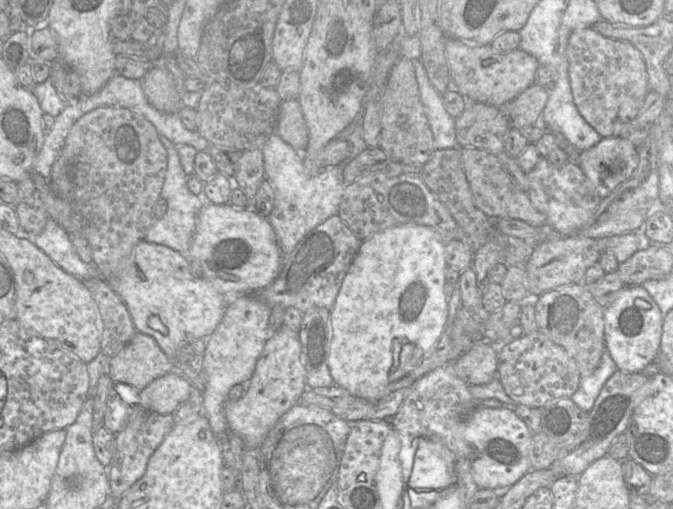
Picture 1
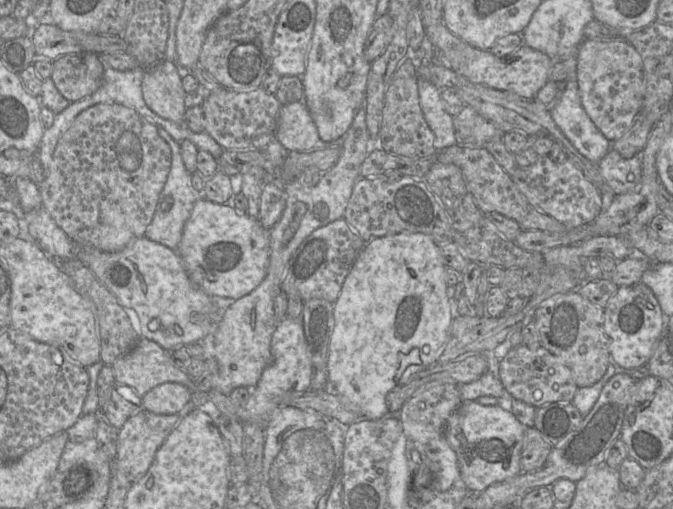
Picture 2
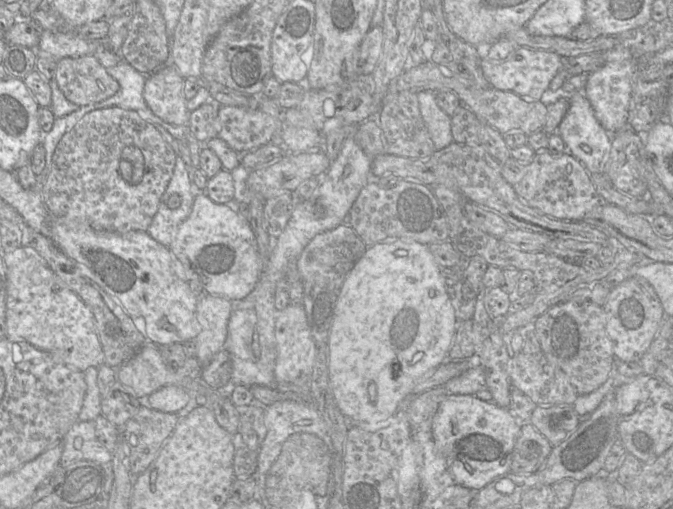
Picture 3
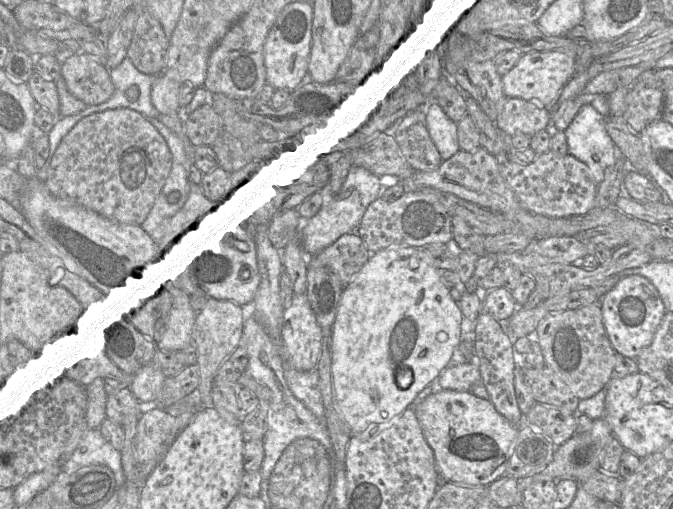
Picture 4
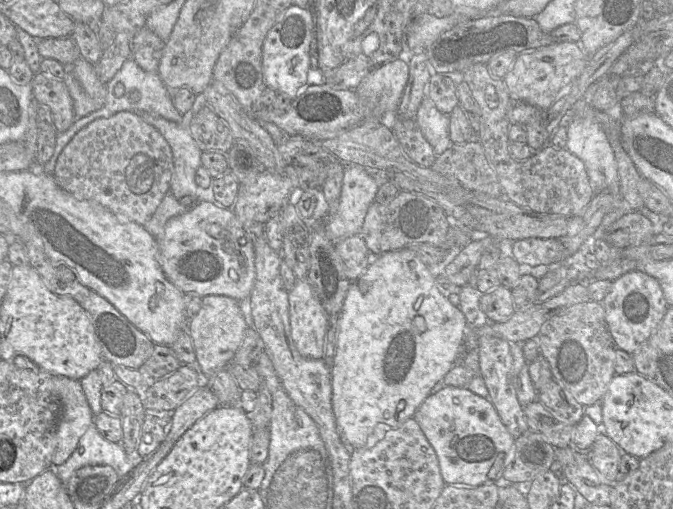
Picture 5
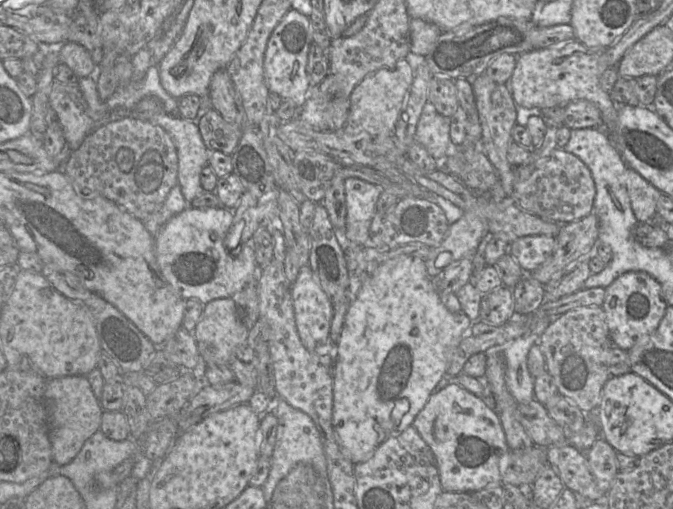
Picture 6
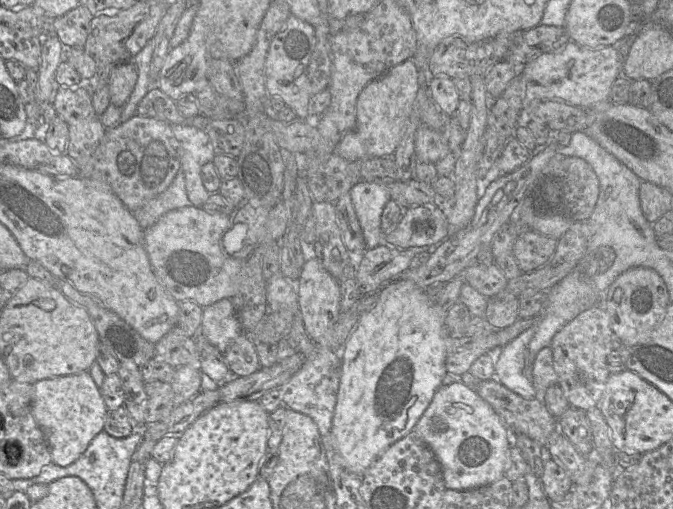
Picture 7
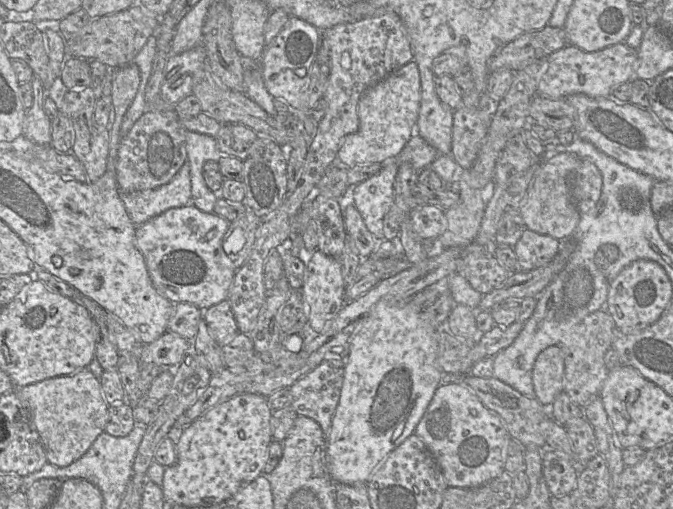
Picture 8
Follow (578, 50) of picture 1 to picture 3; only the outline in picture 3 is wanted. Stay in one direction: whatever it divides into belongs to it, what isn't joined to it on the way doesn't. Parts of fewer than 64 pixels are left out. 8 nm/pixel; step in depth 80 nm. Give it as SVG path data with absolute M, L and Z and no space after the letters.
M616 45L615 47L611 48L610 50L607 50L606 52L603 52L603 57L604 57L604 63L601 67L599 67L598 69L596 69L595 71L592 71L592 72L583 72L583 73L589 73L588 79L587 79L585 87L583 88L583 91L584 91L584 95L589 100L591 106L594 110L595 117L597 118L599 123L602 125L602 127L608 133L615 134L619 130L623 129L624 127L629 126L628 125L628 116L629 116L629 107L630 107L631 94L632 94L632 77L633 77L633 74L636 70L636 62L637 61L636 61L636 57L633 55L630 48L627 47L627 46L624 46L624 45Z

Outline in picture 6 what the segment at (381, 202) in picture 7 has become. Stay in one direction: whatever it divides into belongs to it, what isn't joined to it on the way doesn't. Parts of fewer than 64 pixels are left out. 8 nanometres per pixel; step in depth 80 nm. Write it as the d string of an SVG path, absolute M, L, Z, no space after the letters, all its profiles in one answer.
M354 177L347 178L344 183L347 207L344 235L352 245L370 247L369 230L384 189Z

